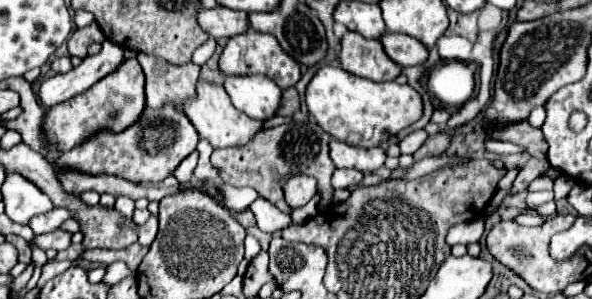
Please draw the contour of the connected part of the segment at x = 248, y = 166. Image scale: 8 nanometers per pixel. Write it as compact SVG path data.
M312 116L292 120L288 124L276 126L276 128L262 128L256 132L256 136L244 144L244 148L220 148L214 150L210 156L212 166L220 172L220 178L232 186L250 186L254 188L262 198L272 202L276 208L280 208L284 214L290 214L291 209L284 202L282 186L290 176L296 174L308 174L318 180L318 190L322 196L326 196L326 204L332 202L334 188L330 186L330 178L336 170L332 160L328 158L328 142L330 136L324 132Z

